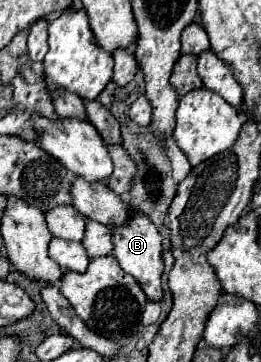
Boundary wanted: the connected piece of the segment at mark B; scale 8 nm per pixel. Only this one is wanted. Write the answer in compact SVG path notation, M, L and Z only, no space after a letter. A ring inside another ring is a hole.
M130 212L130 222L126 226L112 228L112 242L114 242L114 258L120 262L122 270L136 278L148 300L162 302L164 260L162 260L162 236L156 230L156 226L146 216L136 216L134 212Z

